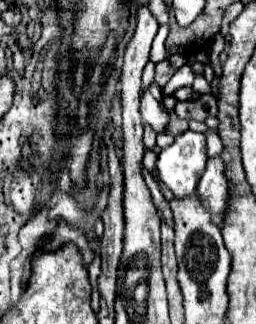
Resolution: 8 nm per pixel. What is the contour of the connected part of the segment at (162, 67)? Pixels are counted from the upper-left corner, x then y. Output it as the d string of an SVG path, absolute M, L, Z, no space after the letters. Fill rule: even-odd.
M164 60L164 62L158 62L156 64L156 76L154 76L154 80L156 80L156 84L160 84L160 86L164 86L170 78L172 78L172 74L176 72L176 68L172 68L172 64L168 62L168 60Z

